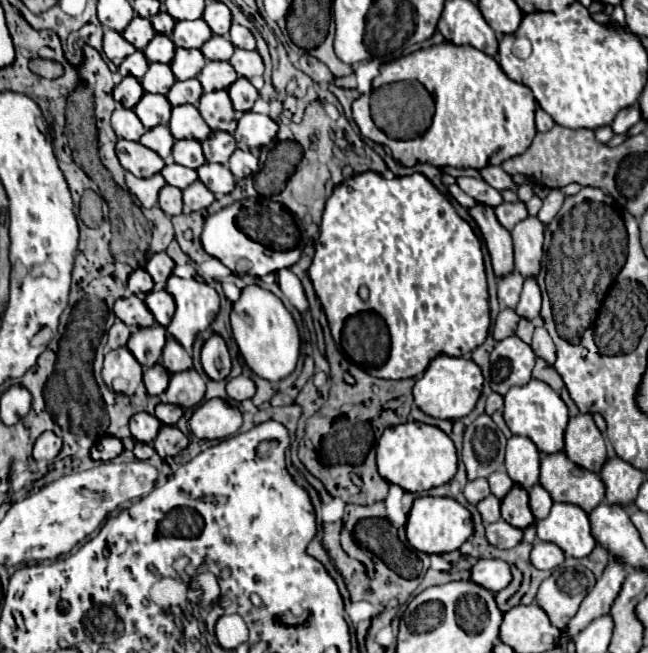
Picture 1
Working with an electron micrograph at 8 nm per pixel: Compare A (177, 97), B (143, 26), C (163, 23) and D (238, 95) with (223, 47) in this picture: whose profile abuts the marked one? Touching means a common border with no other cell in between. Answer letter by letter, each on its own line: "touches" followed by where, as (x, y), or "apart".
A: apart
B: apart
C: apart
D: apart

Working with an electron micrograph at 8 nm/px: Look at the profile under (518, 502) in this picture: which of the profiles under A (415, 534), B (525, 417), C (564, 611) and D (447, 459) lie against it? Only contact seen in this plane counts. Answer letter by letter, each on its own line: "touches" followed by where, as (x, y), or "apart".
A: apart
B: apart
C: apart
D: apart

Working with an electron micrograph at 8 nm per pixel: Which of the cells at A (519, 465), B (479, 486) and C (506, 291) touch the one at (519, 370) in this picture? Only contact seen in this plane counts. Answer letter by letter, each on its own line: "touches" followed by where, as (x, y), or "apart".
A: apart
B: apart
C: apart

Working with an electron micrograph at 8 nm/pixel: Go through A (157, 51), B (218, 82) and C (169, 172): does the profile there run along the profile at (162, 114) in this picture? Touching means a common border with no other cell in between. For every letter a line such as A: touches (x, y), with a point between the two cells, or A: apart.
A: apart
B: apart
C: apart

